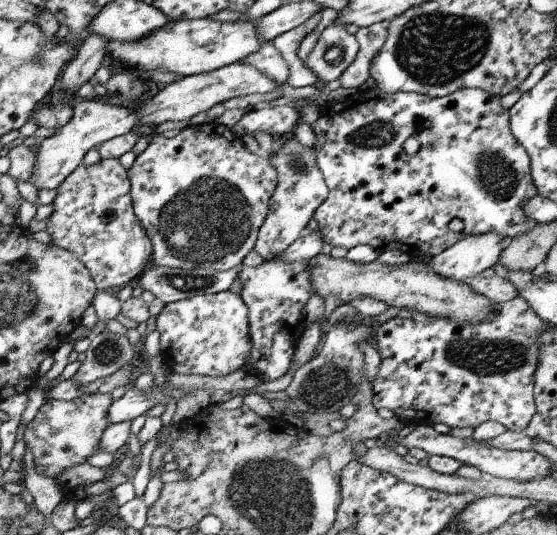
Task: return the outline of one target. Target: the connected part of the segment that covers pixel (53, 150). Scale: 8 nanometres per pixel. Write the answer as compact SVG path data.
M232 63L221 69L181 77L158 90L149 100L143 100L132 108L125 108L114 102L103 102L101 98L83 99L82 102L72 104L73 116L65 126L55 131L51 137L38 141L34 172L29 183L35 186L37 191L57 188L61 181L82 163L85 152L97 148L111 138L129 133L133 127L157 127L165 121L188 120L233 97L265 94L279 86L281 84L275 83L249 64Z

